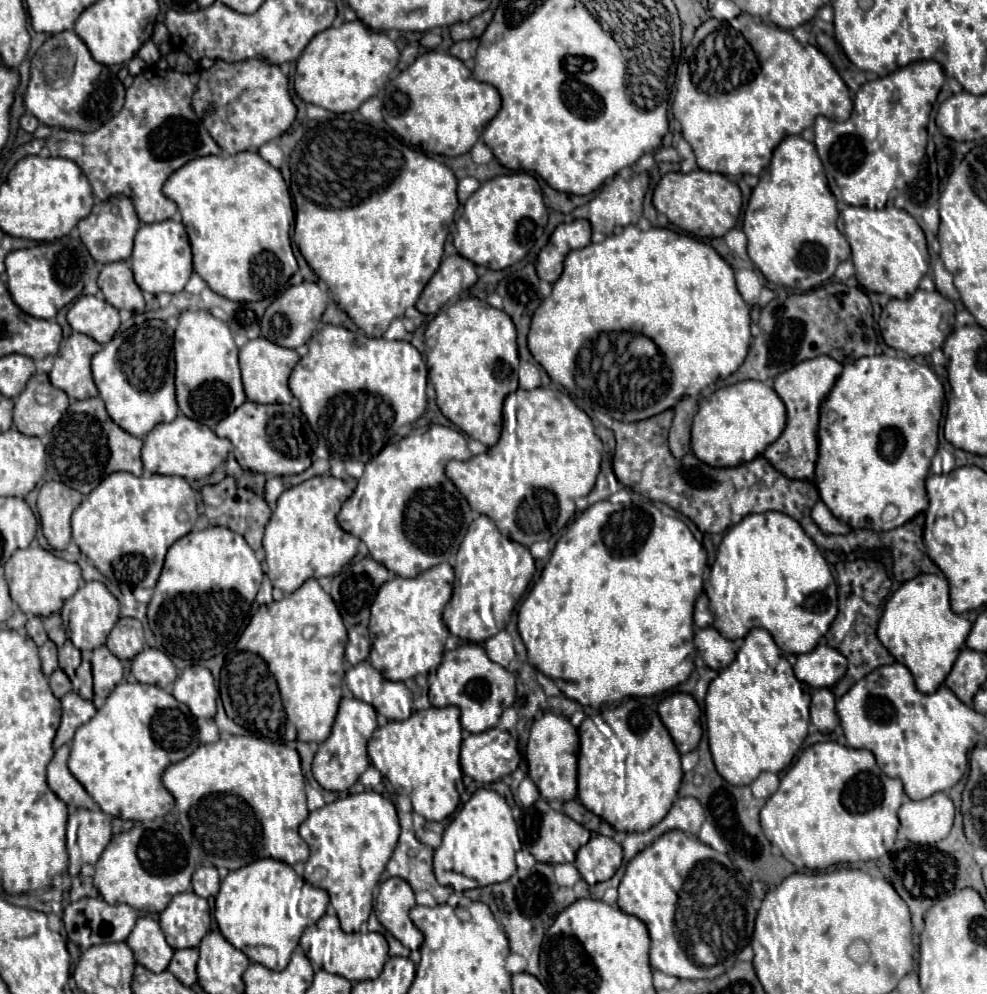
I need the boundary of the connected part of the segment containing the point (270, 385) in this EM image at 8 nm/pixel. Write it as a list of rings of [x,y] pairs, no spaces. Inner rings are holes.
[[[263,336],[249,340],[245,344],[245,348],[239,350],[239,366],[241,366],[243,388],[245,388],[247,398],[251,402],[259,402],[259,404],[273,404],[273,402],[289,404],[293,400],[293,394],[287,386],[287,380],[289,380],[293,366],[297,364],[297,360],[299,360],[299,354],[295,350],[271,344]],[[243,366],[245,366],[245,370],[243,370]]]

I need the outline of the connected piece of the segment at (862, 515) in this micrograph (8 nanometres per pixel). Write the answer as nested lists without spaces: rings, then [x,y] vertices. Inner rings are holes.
[[[886,354],[863,356],[851,364],[845,364],[831,392],[821,402],[819,424],[817,424],[819,458],[813,482],[819,490],[821,500],[827,504],[833,516],[849,524],[851,528],[871,528],[875,532],[885,532],[909,522],[919,512],[925,512],[929,506],[925,492],[925,478],[931,466],[931,458],[937,452],[941,410],[943,410],[943,384],[939,382],[933,368],[927,364],[917,364],[913,358],[889,357]]]

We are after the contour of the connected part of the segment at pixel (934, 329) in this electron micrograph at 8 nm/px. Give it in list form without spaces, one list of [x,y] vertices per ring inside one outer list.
[[[917,290],[907,300],[897,300],[897,298],[889,300],[889,304],[883,308],[877,324],[879,324],[879,332],[887,346],[891,346],[895,350],[903,350],[909,356],[919,356],[919,354],[925,356],[937,348],[941,348],[941,344],[945,342],[945,338],[950,332],[948,319],[951,315],[955,316],[955,306],[951,304],[951,300],[947,300],[939,292]]]

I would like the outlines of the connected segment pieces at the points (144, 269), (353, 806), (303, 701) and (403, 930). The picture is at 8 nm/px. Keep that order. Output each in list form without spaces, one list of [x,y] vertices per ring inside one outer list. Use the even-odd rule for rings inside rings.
[[[177,208],[175,216],[163,220],[163,222],[153,222],[145,224],[141,222],[141,228],[135,234],[135,248],[131,256],[131,266],[135,274],[135,282],[141,290],[151,292],[151,294],[161,294],[161,292],[181,292],[193,272],[193,260],[191,260],[191,244],[187,238],[187,232],[183,228],[181,214]]]
[[[377,792],[349,794],[331,804],[325,804],[319,810],[313,810],[307,820],[299,826],[299,834],[311,848],[311,856],[305,862],[304,880],[329,892],[331,906],[335,908],[341,920],[341,928],[345,932],[359,932],[359,926],[368,920],[371,914],[377,882],[399,840],[399,818],[393,802]]]
[[[315,578],[307,580],[299,590],[285,598],[283,590],[273,586],[271,598],[273,600],[261,605],[251,618],[237,640],[235,650],[249,650],[261,656],[269,648],[263,660],[279,684],[286,716],[281,738],[285,741],[323,742],[331,732],[341,700],[341,668],[347,628],[343,626],[343,618],[339,616],[335,602]],[[307,628],[311,628],[311,632],[307,632]]]
[[[387,878],[379,884],[375,914],[379,922],[409,950],[419,950],[423,934],[409,918],[409,910],[415,906],[411,886],[399,878]]]

